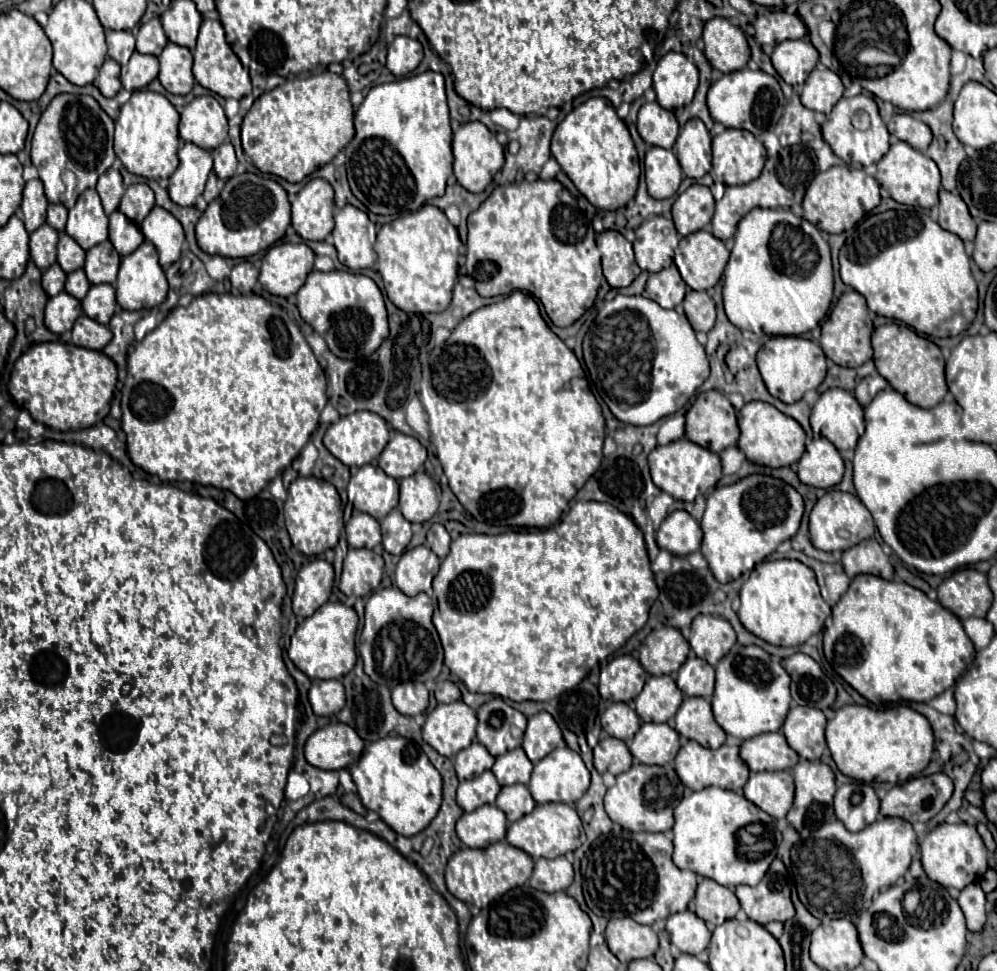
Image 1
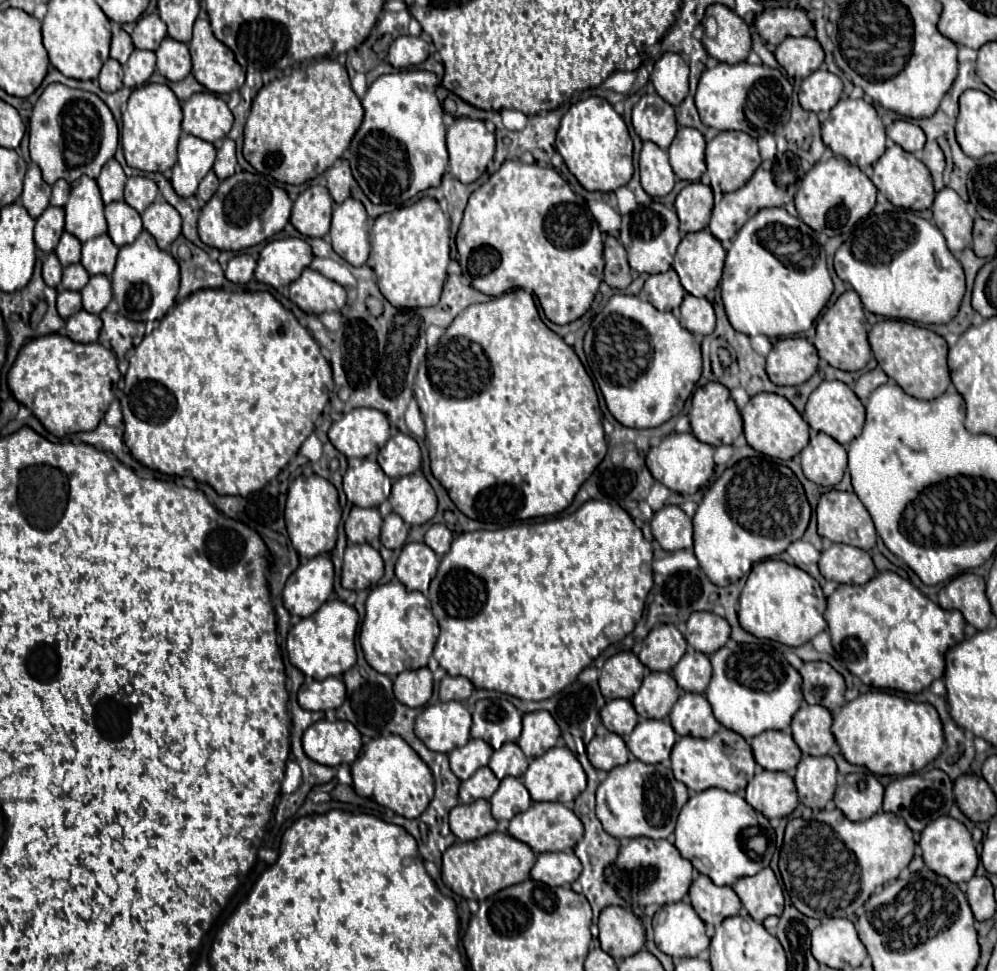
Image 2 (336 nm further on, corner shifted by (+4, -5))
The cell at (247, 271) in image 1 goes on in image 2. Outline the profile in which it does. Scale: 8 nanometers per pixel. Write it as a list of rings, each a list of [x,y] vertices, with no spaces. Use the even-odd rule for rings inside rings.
[[[242,253],[236,255],[228,261],[228,269],[226,269],[226,279],[232,283],[248,283],[254,277],[254,269],[256,269],[256,261]]]

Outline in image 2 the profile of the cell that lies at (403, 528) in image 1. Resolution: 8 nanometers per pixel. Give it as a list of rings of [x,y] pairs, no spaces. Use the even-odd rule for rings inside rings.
[[[390,513],[384,523],[382,523],[382,535],[380,535],[380,541],[384,547],[388,549],[400,549],[406,541],[406,535],[408,535],[410,527],[396,515],[396,513]]]

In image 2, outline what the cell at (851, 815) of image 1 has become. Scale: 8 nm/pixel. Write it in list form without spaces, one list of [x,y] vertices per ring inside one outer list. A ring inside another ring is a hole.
[[[850,773],[838,785],[834,803],[850,821],[864,821],[882,809],[884,787],[872,773]]]

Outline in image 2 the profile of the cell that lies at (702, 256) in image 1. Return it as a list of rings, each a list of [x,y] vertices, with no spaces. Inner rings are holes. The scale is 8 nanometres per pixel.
[[[708,229],[688,233],[674,255],[672,268],[679,276],[682,287],[694,297],[704,297],[716,289],[722,277],[726,251]]]

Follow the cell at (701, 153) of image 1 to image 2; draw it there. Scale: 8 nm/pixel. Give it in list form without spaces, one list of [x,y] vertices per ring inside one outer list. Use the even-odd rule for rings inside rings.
[[[678,127],[678,133],[668,149],[670,165],[678,179],[684,181],[700,179],[700,175],[706,171],[704,147],[706,147],[704,135],[698,129]]]

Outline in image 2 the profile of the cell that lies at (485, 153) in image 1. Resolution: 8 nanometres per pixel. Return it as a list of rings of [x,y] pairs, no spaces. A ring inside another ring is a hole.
[[[456,119],[446,133],[446,145],[450,153],[448,171],[462,183],[474,183],[486,171],[496,151],[494,133],[490,133],[484,121]]]

